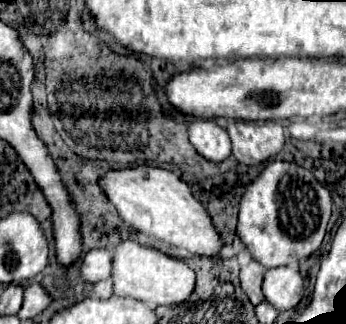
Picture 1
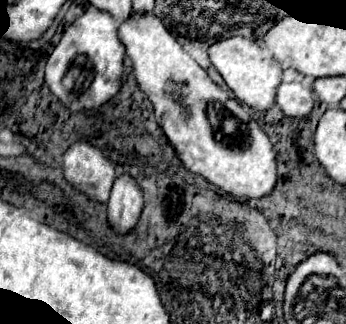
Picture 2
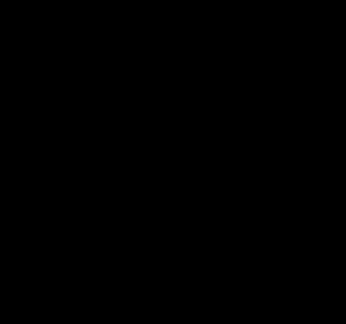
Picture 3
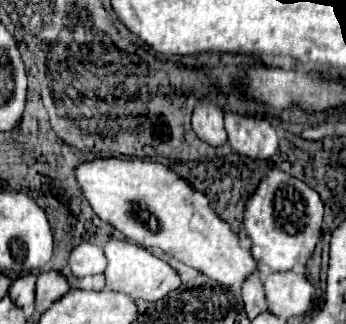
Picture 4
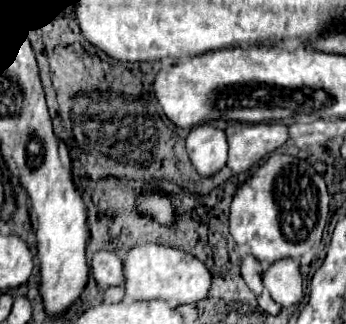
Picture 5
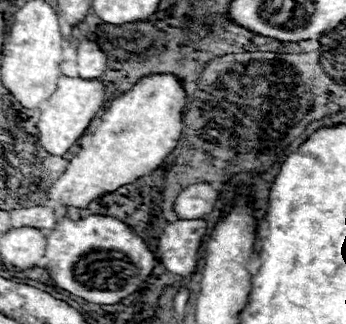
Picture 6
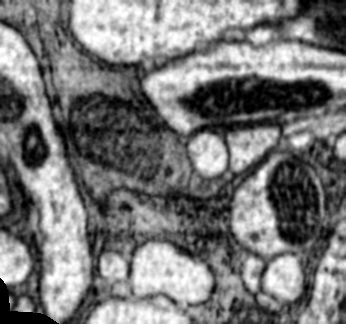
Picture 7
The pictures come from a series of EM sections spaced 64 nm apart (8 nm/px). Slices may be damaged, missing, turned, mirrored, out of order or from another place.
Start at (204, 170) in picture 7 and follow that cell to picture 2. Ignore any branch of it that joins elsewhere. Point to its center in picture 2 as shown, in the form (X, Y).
(123, 207)

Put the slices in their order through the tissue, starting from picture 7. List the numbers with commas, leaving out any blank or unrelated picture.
7, 5, 1, 6, 4, 2

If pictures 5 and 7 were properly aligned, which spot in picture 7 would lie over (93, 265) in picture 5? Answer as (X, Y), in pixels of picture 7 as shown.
(95, 261)

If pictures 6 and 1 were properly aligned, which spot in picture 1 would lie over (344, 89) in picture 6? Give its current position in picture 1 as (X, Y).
(68, 8)

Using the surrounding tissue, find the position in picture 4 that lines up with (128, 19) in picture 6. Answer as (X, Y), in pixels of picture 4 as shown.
(45, 227)

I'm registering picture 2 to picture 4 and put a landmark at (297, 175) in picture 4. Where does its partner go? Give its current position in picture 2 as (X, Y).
(56, 110)

